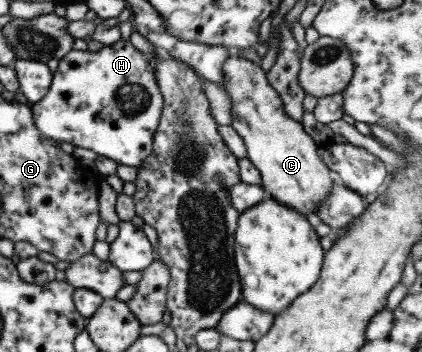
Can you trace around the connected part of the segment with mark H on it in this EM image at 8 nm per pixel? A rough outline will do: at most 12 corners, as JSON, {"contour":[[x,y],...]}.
{"contour":[[126,38],[71,49],[43,136],[136,167],[162,97]]}

